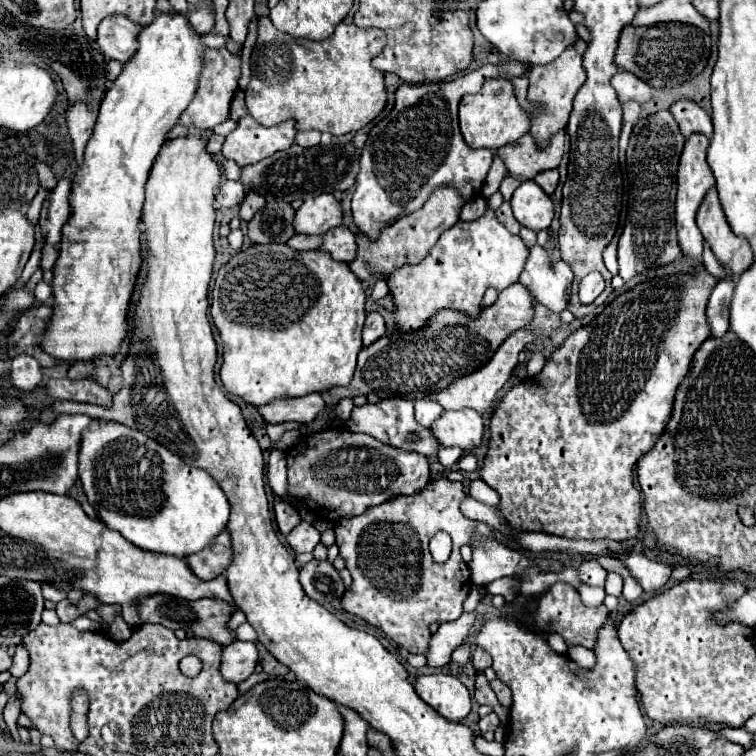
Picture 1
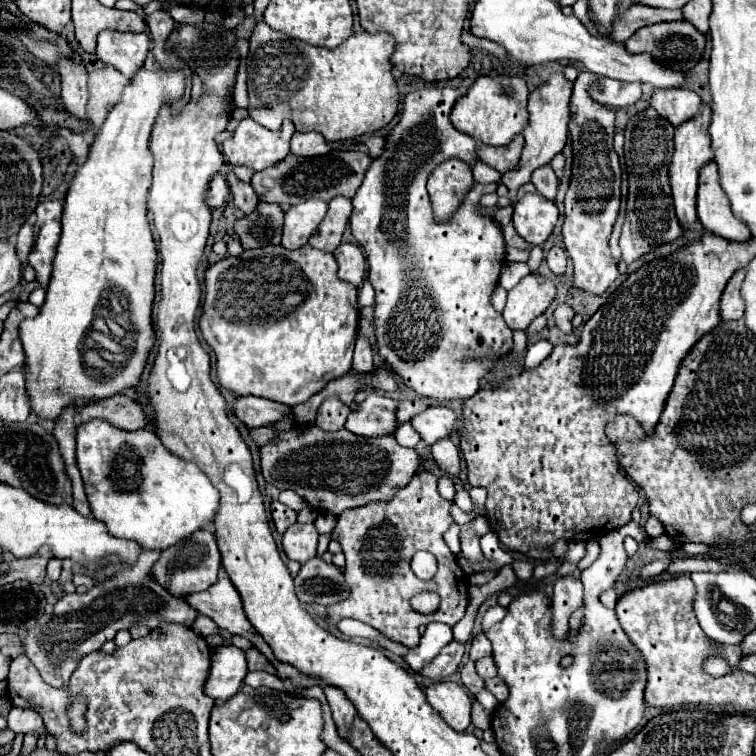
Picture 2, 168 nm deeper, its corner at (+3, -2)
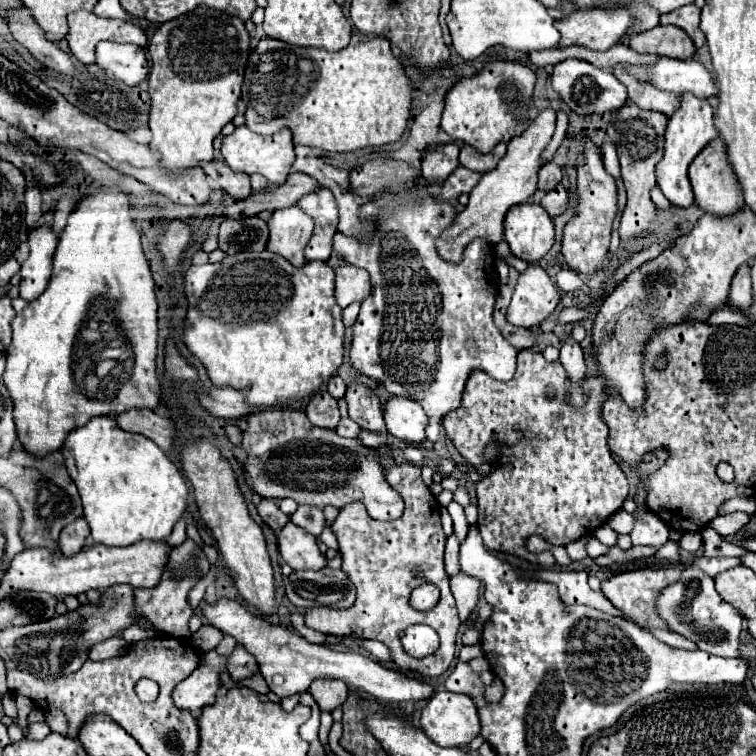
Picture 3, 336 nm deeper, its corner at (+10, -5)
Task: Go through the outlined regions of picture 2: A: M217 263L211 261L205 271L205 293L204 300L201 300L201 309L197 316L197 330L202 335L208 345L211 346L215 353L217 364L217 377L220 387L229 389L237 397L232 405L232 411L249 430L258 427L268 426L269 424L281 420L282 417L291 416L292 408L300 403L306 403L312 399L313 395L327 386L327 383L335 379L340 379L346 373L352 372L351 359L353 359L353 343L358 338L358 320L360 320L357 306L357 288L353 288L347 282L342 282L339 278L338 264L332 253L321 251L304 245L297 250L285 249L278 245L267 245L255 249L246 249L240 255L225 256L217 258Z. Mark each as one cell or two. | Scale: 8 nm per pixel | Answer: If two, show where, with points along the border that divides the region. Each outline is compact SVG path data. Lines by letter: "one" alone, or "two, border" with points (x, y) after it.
A: two, border (237, 396), (252, 394), (292, 407)

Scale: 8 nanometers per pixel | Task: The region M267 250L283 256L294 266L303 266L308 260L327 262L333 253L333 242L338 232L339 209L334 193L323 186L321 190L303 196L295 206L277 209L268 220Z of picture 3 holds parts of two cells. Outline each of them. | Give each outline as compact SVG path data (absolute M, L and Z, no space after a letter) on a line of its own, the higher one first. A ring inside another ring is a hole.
M323 186L321 190L303 196L297 206L314 220L312 237L304 249L304 257L308 260L327 262L333 253L333 242L338 232L339 209L334 193Z
M295 205L275 210L267 223L269 237L266 249L270 250L270 252L274 252L274 254L283 256L283 258L286 258L286 260L288 260L290 264L294 264L294 266L303 266L306 261L304 249L308 241L310 241L314 229L313 218Z

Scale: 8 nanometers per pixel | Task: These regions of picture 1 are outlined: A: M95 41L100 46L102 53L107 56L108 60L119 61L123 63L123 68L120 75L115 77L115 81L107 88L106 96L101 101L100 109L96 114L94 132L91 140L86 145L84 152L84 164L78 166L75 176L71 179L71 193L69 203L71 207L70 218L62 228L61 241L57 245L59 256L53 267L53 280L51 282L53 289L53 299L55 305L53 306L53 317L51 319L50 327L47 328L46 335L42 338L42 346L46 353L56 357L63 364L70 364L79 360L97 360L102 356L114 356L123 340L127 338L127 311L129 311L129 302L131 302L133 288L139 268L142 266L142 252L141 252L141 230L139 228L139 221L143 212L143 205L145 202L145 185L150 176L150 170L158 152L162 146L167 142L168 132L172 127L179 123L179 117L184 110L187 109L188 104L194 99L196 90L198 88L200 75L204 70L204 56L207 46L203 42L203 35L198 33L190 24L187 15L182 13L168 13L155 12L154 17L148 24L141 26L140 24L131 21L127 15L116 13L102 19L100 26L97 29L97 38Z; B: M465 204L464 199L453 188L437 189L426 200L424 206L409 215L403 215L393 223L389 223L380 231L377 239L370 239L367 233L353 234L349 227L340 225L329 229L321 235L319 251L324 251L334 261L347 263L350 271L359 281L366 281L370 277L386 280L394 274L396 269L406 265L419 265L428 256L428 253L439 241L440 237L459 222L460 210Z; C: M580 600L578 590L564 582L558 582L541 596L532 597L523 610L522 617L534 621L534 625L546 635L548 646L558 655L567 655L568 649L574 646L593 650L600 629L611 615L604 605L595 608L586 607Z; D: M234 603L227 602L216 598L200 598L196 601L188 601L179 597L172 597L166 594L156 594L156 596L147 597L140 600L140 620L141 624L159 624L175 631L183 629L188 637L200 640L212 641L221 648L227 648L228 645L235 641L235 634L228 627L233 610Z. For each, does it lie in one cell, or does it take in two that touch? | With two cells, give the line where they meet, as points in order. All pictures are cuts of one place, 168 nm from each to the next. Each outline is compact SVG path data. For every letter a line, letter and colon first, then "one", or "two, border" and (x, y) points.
A: two, border (141, 26), (136, 36), (136, 48), (123, 64)
B: two, border (354, 234), (355, 254), (347, 263)
C: two, border (546, 635), (548, 633), (556, 633), (563, 639), (568, 648)
D: one

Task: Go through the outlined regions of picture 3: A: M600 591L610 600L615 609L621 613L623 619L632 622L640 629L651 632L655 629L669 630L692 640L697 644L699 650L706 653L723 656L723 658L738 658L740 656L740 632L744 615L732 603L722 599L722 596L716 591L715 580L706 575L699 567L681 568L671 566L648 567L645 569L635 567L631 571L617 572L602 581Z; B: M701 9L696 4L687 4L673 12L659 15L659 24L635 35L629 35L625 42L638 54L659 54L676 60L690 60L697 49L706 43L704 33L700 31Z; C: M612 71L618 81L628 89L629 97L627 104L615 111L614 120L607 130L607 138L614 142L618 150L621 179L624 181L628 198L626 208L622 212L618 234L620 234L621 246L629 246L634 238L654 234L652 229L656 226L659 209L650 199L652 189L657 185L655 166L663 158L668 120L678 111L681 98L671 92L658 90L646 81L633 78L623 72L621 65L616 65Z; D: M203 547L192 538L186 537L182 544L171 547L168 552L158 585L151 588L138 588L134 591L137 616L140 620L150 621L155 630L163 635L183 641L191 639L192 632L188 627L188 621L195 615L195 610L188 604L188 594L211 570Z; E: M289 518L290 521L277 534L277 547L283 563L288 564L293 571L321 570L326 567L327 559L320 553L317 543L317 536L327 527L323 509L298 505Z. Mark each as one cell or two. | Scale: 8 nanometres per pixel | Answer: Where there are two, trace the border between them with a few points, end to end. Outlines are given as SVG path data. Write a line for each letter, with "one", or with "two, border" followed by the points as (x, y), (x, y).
A: two, border (682, 568), (680, 577), (668, 585), (656, 600), (658, 615), (670, 630)
B: two, border (659, 24), (677, 25), (697, 48)
C: two, border (629, 101), (631, 100), (641, 109), (659, 111), (669, 118)
D: one
E: two, border (290, 521), (303, 528), (316, 536)

